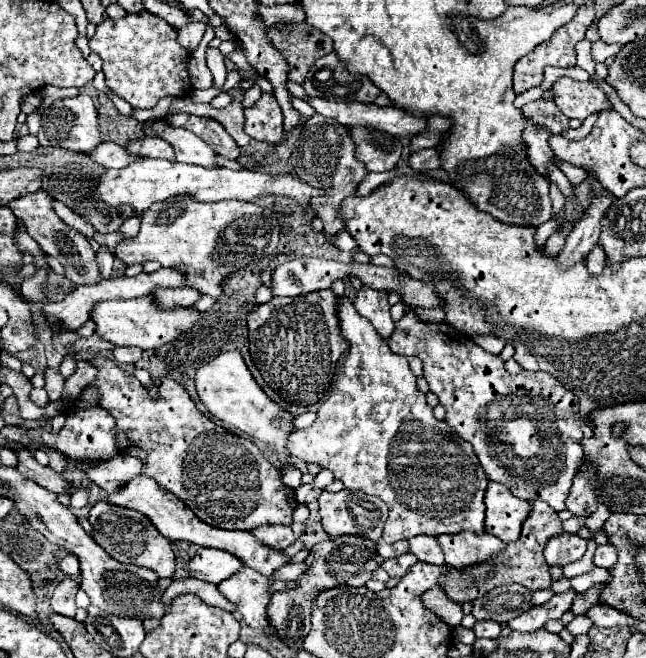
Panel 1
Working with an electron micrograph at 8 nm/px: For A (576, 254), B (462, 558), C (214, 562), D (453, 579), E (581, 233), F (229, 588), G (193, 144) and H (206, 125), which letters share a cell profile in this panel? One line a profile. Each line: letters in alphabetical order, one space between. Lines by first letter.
A E
B
C
D
F
G
H

